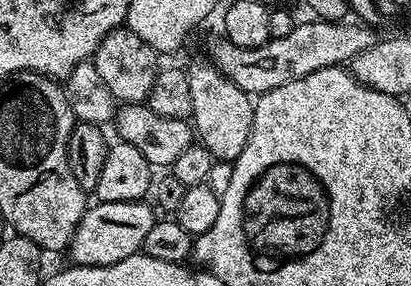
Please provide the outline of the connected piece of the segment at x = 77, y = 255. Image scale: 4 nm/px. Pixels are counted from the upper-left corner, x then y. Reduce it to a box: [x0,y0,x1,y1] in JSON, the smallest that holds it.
[68,201,156,266]

